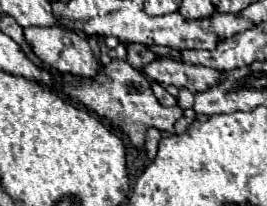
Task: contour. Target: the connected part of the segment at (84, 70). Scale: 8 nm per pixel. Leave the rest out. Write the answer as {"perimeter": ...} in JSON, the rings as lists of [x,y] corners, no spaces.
{"perimeter":[[[30,26],[24,28],[24,38],[32,52],[58,72],[94,78],[98,74],[98,60],[94,58],[84,34],[62,26]]]}

